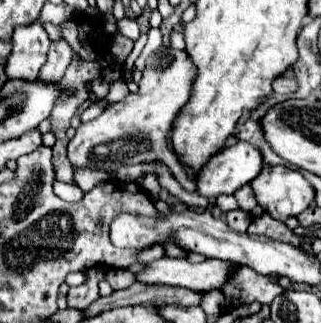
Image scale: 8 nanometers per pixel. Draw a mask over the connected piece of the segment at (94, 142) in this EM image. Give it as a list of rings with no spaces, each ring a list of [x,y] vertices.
[[[160,48],[148,60],[146,68],[142,70],[142,80],[138,82],[138,92],[130,92],[120,102],[108,104],[100,116],[90,122],[82,122],[68,144],[68,160],[74,166],[92,166],[98,170],[110,170],[112,158],[112,172],[126,164],[142,164],[142,162],[164,162],[182,184],[184,190],[195,192],[196,183],[186,176],[182,170],[176,154],[168,146],[168,132],[172,128],[172,120],[176,118],[178,110],[190,98],[190,84],[196,76],[196,68],[186,52]]]

